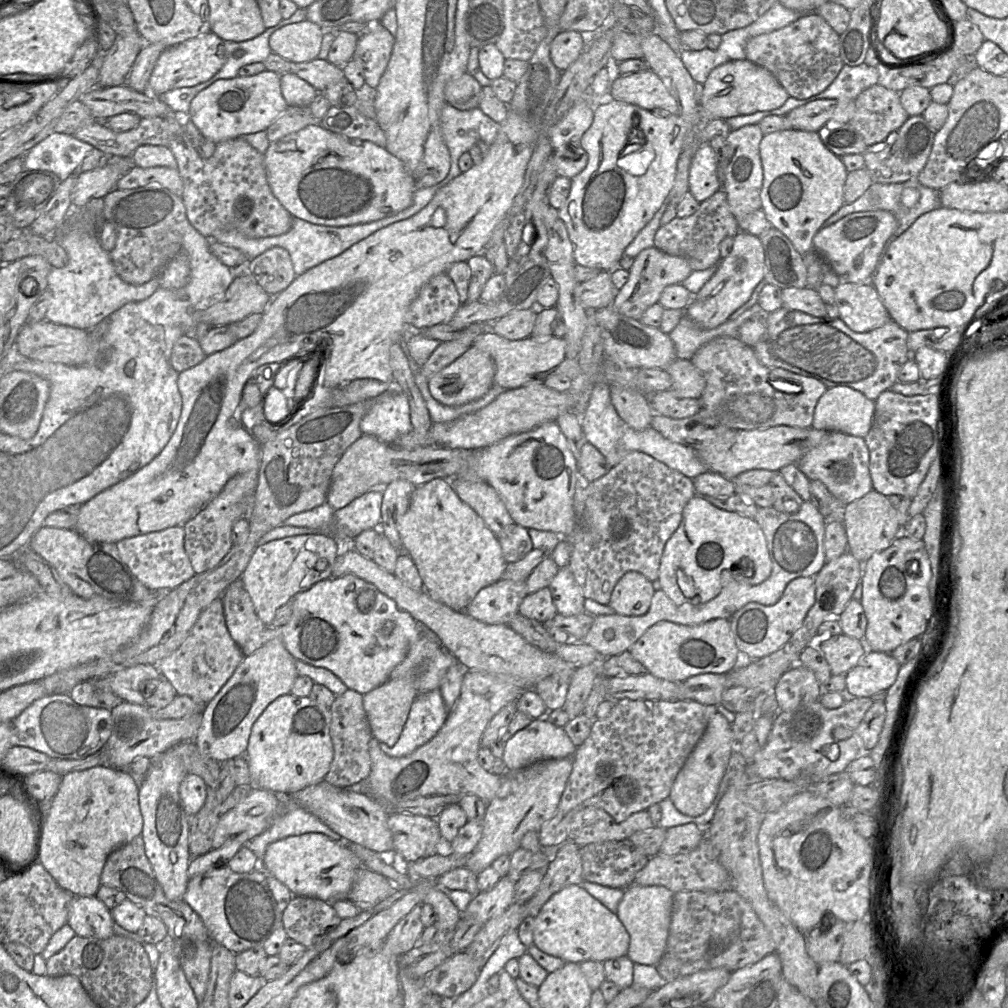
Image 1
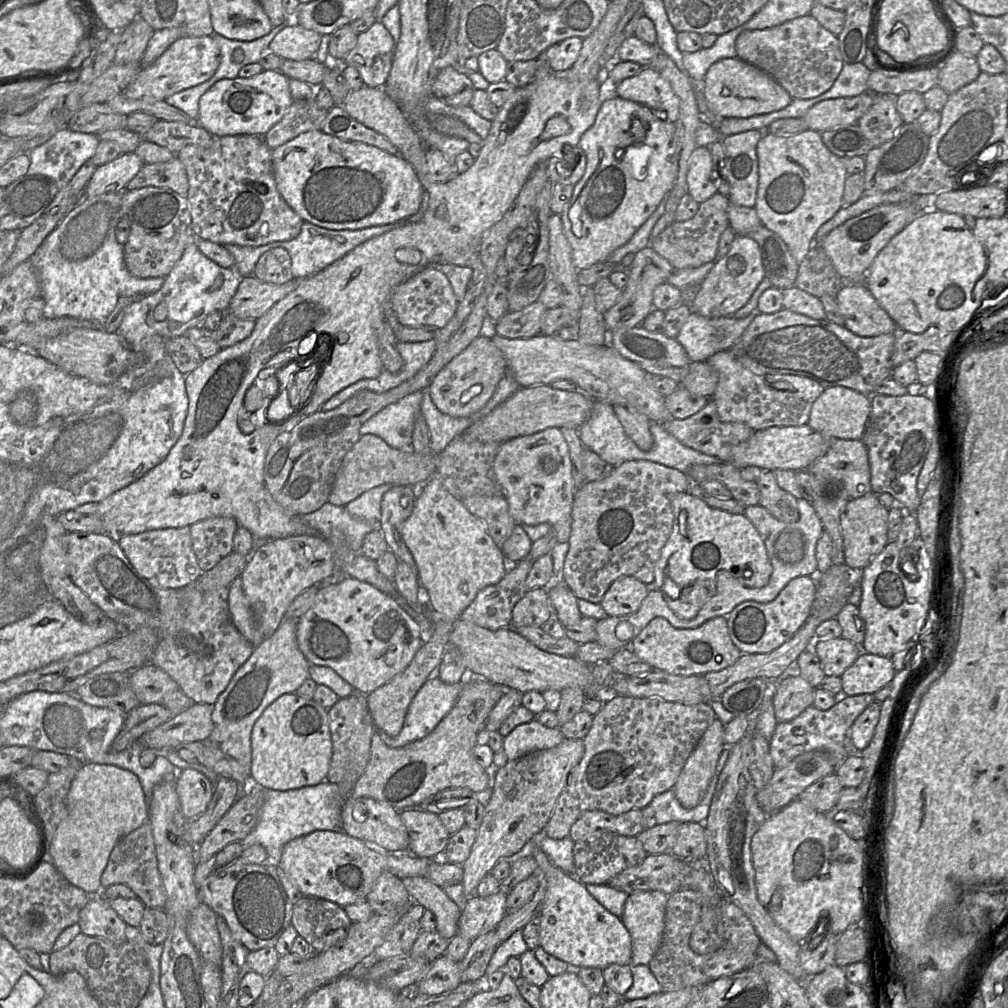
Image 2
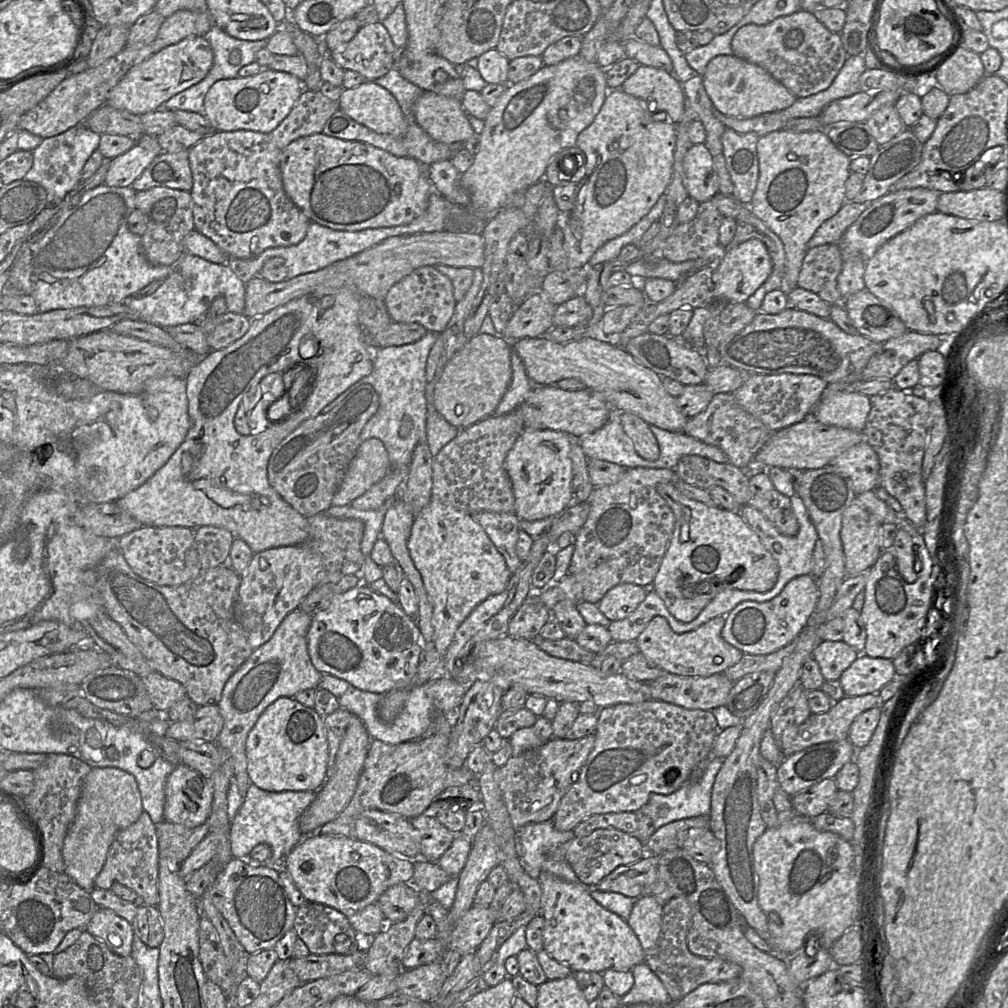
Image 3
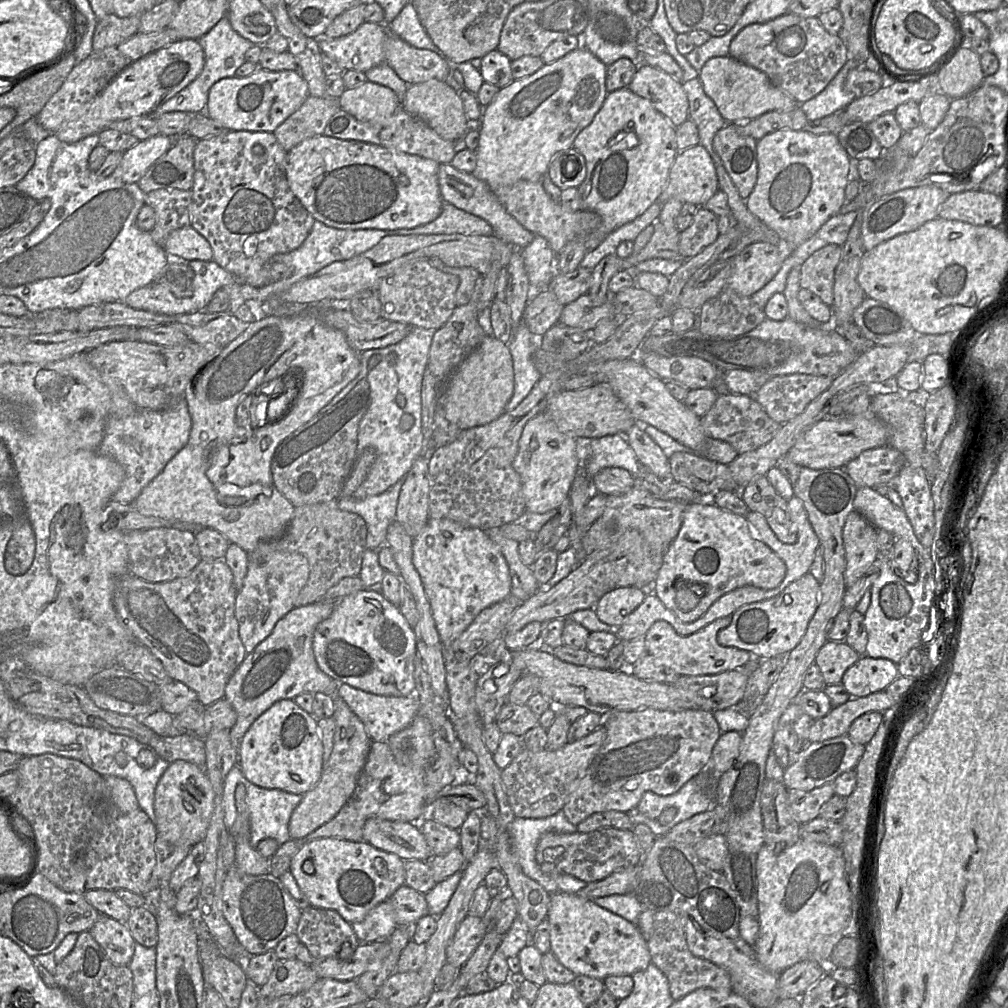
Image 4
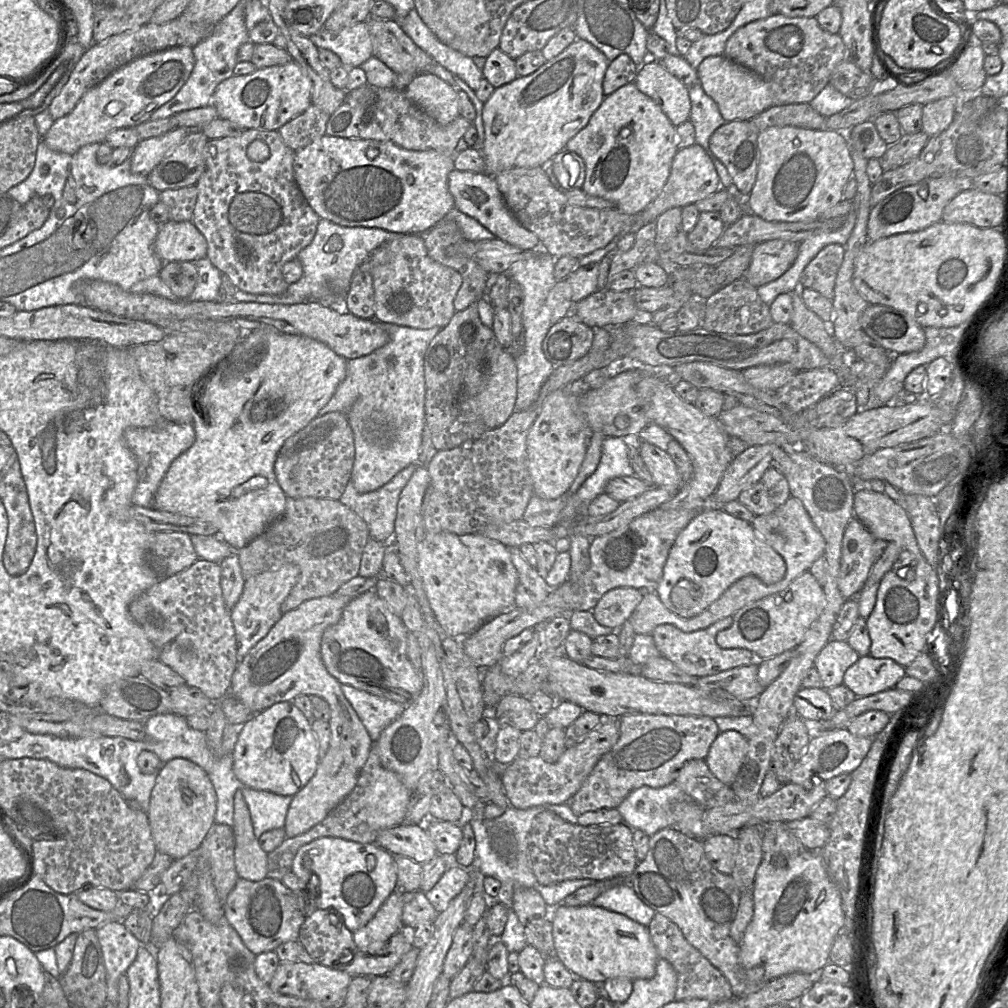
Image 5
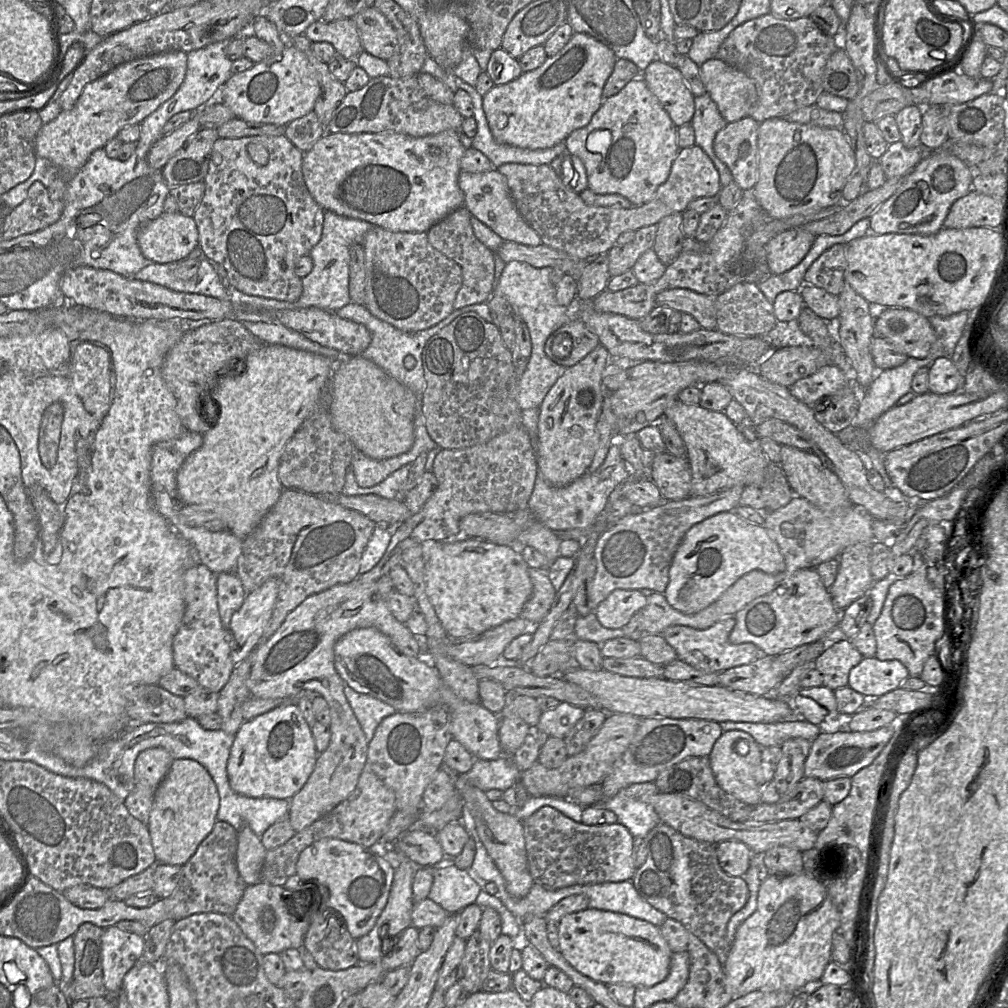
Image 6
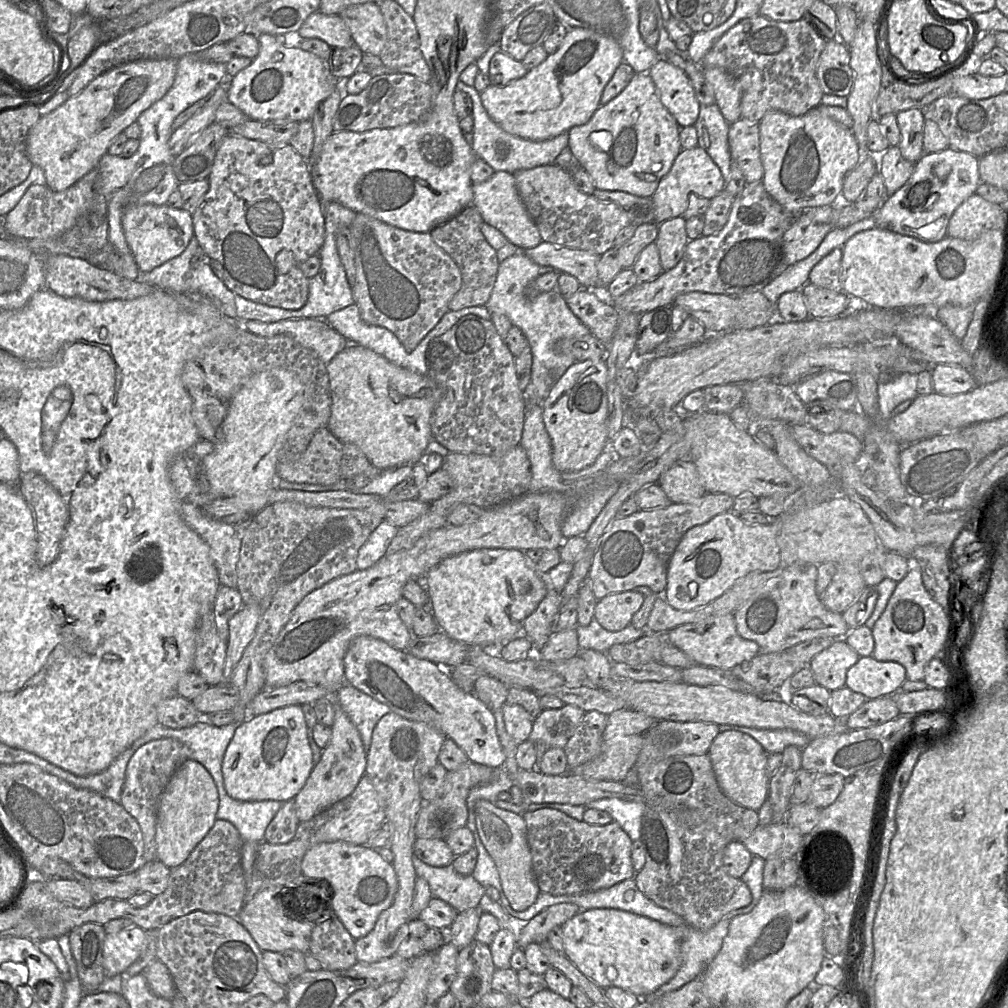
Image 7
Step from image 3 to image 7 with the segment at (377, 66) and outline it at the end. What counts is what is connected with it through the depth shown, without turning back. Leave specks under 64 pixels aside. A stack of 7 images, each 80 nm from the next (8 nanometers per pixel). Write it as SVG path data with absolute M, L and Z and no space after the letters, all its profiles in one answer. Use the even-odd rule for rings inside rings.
M320 10L312 13L298 31L303 39L318 38L334 48L354 45L352 35L339 15L326 15Z

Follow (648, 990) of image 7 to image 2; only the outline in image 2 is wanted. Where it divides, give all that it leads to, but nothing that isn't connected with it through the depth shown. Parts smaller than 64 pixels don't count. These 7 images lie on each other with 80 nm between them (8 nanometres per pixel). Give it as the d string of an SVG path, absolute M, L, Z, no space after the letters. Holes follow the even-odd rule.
M533 842L527 851L536 860L538 873L547 882L544 904L539 913L540 946L572 969L593 967L603 970L611 964L631 964L632 939L621 918L603 907L579 879L554 866Z

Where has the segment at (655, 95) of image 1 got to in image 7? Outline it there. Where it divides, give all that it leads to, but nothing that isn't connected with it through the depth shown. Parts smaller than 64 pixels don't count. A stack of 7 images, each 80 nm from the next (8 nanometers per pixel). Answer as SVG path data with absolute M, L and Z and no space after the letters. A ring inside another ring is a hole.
M659 58L648 74L655 84L662 104L678 125L694 126L701 104L686 73L665 58Z

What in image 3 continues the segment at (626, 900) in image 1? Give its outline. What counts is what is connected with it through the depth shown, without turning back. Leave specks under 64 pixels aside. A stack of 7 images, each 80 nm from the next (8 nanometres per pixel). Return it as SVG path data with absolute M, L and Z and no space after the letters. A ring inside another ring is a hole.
M652 895L638 898L627 924L634 931L644 951L652 948L661 932L663 906Z

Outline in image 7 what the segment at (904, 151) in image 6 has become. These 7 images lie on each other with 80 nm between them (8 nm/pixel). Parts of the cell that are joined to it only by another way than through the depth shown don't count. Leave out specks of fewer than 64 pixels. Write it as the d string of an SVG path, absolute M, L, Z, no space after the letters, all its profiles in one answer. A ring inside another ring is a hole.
M889 146L880 157L880 174L884 180L887 195L900 189L914 171L914 163L903 158L898 146Z

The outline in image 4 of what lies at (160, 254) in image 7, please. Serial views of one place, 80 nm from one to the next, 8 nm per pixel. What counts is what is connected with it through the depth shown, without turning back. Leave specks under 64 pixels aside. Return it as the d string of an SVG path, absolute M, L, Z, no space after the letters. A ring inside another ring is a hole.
M191 225L171 232L163 249L172 260L213 260L210 243Z

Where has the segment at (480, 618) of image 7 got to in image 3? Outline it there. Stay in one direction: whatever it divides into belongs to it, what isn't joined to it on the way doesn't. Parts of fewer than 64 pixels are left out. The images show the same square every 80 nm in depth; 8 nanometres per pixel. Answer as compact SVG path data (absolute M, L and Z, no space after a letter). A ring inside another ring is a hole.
M433 497L415 516L407 546L433 606L434 634L432 642L424 645L412 684L407 688L395 689L381 694L382 697L377 704L377 715L385 724L393 723L400 715L413 687L425 684L436 675L444 675L442 672L444 656L460 624L478 604L488 597L504 591L511 576L503 555L494 546L482 526L468 512Z

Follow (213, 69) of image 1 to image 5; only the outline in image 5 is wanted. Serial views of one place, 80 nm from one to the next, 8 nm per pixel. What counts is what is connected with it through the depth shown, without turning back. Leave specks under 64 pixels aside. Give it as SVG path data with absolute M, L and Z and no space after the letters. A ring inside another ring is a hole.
M177 46L138 57L89 89L67 115L55 120L42 141L52 150L74 154L82 146L103 143L113 130L135 127L150 119L188 80L195 64L193 47Z

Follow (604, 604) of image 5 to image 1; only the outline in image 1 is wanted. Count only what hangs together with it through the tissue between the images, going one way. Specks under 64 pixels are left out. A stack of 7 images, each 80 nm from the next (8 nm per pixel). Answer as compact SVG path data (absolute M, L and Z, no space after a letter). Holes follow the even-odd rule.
M630 571L615 585L608 605L616 614L641 616L649 610L655 591L652 581L639 572Z

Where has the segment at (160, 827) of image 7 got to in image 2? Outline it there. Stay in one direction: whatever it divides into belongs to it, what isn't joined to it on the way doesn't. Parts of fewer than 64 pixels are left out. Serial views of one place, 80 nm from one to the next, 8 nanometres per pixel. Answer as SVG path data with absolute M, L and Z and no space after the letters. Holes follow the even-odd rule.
M191 768L178 770L175 786L181 811L187 820L196 819L206 811L214 784L202 772Z

